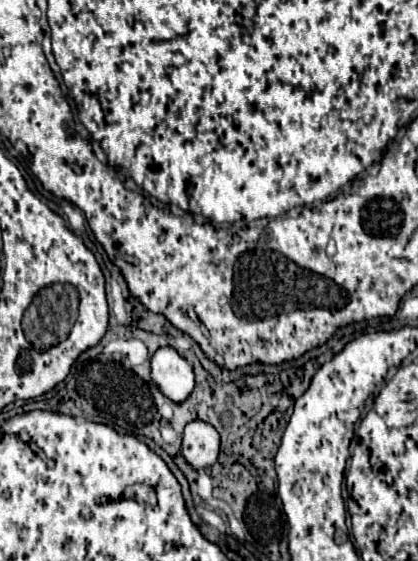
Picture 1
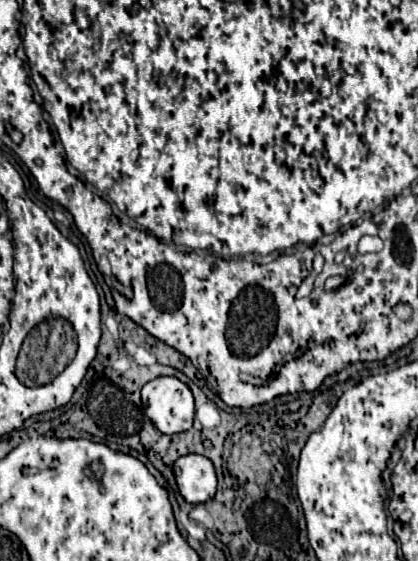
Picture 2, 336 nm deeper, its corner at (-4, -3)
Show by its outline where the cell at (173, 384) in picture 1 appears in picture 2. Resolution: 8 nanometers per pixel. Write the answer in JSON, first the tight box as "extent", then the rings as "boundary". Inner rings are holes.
{"extent":[141,376,195,434],"boundary":[[[159,376],[141,390],[143,410],[163,434],[189,430],[195,416],[193,394],[189,386],[173,376]]]}

